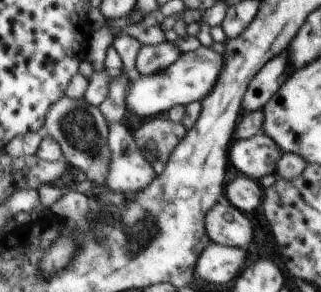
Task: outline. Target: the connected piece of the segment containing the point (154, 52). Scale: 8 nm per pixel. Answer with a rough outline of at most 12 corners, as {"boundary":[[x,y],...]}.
{"boundary":[[166,40],[142,45],[135,59],[138,75],[170,67],[181,54]]}

